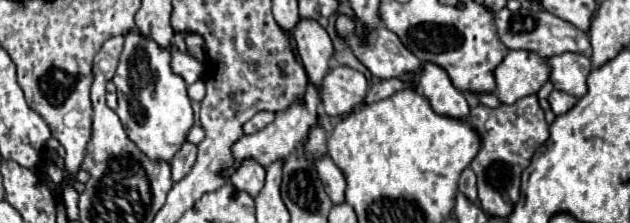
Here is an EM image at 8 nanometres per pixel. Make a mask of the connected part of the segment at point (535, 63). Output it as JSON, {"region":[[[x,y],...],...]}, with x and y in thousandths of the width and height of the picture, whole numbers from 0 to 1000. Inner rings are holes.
{"region":[[[808,229],[786,309],[786,426],[795,462],[814,471],[840,417],[852,417],[871,354],[871,300],[846,229]]]}

